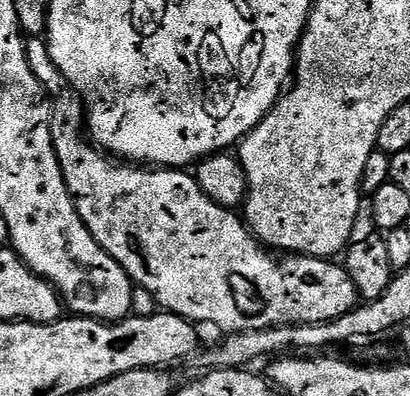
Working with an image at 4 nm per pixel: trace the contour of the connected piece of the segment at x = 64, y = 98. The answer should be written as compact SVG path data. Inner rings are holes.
M32 36L25 41L24 47L26 48L26 60L30 64L30 72L34 72L38 84L42 84L42 88L52 100L54 152L58 156L58 164L62 168L62 176L66 180L66 188L74 200L74 208L78 212L78 216L82 216L82 224L86 224L90 236L94 236L94 240L98 240L98 244L102 244L104 251L128 273L129 278L132 279L136 286L141 286L151 292L157 307L161 311L182 316L193 324L205 322L208 326L217 326L218 329L224 330L223 333L225 335L230 335L254 332L255 330L269 330L275 326L322 324L323 322L334 320L338 316L346 316L346 312L350 312L358 305L358 295L354 288L354 280L350 280L350 276L345 272L343 265L339 261L326 258L312 258L309 254L298 254L281 257L284 259L279 262L276 259L279 257L269 247L265 246L264 243L259 242L255 234L249 230L248 223L244 221L243 217L239 213L227 210L225 206L214 204L214 200L210 200L210 196L206 196L206 192L202 192L202 188L196 183L195 177L191 173L185 172L180 168L145 168L140 164L125 162L93 144L86 133L84 101L72 91L72 86L64 79L62 72L58 72L58 68L50 60L47 41L43 37Z

